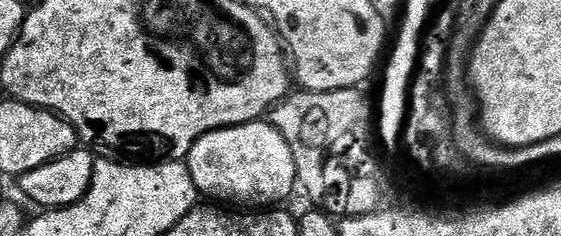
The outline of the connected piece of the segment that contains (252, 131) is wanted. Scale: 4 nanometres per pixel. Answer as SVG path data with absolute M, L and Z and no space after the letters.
M264 119L204 133L192 144L186 164L197 194L205 193L216 203L245 201L248 207L268 207L271 201L286 200L298 185L290 143Z

